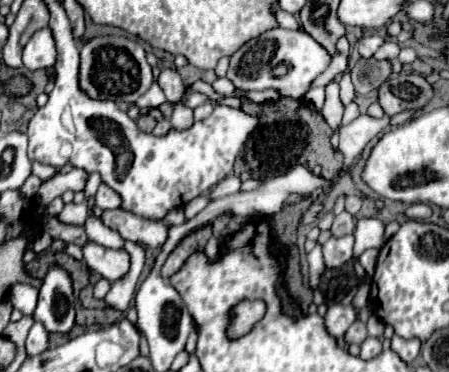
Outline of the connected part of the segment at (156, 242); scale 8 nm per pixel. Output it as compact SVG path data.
M121 208L103 210L101 222L111 230L117 230L125 240L147 244L149 248L161 248L167 238L167 226L163 224L163 220L147 220Z

